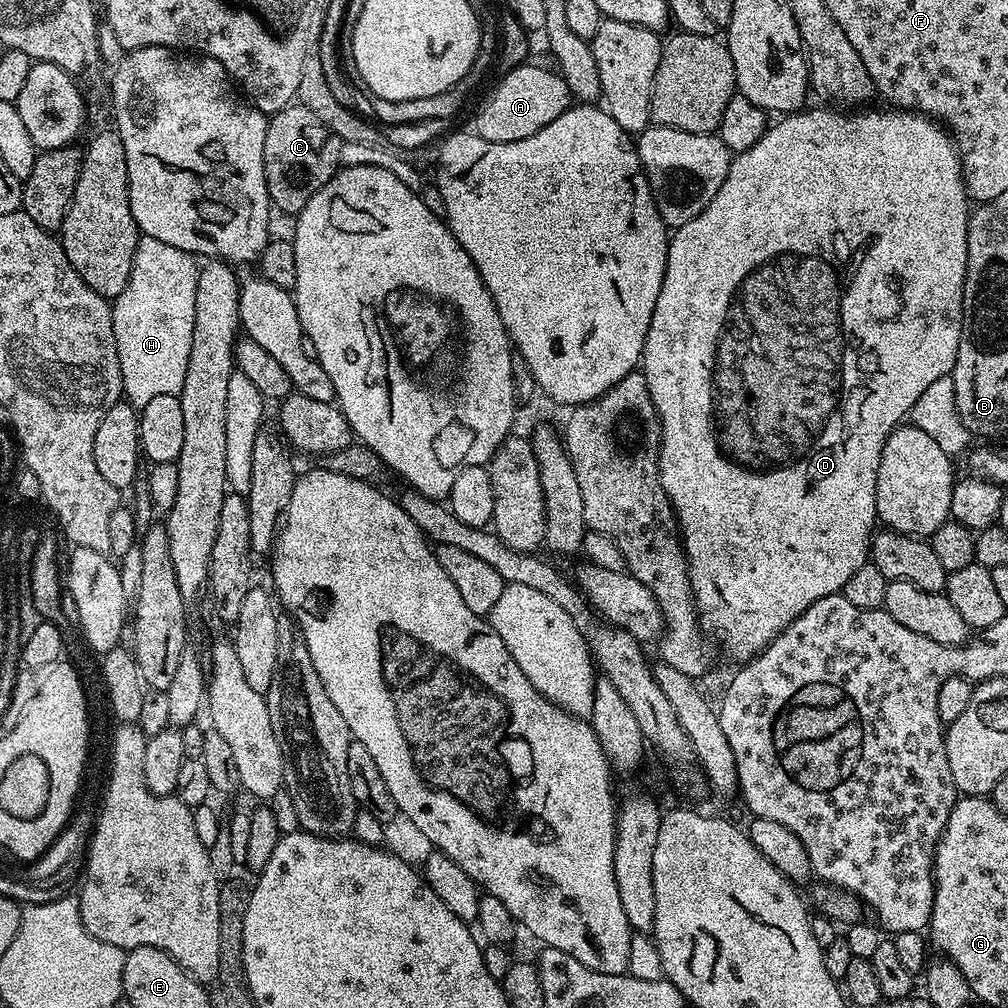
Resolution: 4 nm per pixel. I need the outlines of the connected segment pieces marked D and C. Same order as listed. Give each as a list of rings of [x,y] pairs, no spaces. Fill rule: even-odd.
[[[828,106],[797,110],[785,115],[776,125],[765,127],[762,138],[745,152],[733,155],[732,165],[726,174],[726,182],[722,182],[722,190],[710,198],[710,206],[698,214],[698,218],[690,218],[681,228],[671,233],[668,241],[668,257],[666,258],[666,274],[662,278],[662,290],[658,290],[658,302],[654,302],[654,318],[650,318],[650,330],[646,330],[646,342],[642,357],[642,371],[646,378],[646,386],[650,390],[650,398],[656,407],[660,419],[660,481],[676,511],[676,523],[680,526],[680,535],[684,542],[684,556],[688,560],[688,577],[692,587],[692,598],[696,601],[696,614],[701,629],[717,645],[724,647],[724,652],[736,662],[747,662],[753,656],[760,655],[764,647],[780,632],[788,629],[796,619],[808,609],[818,598],[826,598],[843,593],[846,582],[850,582],[850,574],[858,570],[858,566],[869,563],[870,545],[874,529],[878,524],[876,515],[876,479],[878,466],[882,462],[882,446],[886,446],[886,438],[894,428],[899,428],[902,421],[911,413],[914,402],[930,386],[930,382],[938,382],[938,378],[951,376],[954,362],[958,358],[960,331],[964,317],[964,283],[966,282],[966,266],[968,265],[968,218],[970,215],[970,197],[964,187],[964,174],[960,171],[960,153],[956,151],[953,137],[931,116],[907,110],[888,110],[892,112],[868,112],[872,110],[833,110]]]
[[[293,102],[275,113],[268,121],[264,147],[264,173],[271,207],[275,211],[277,208],[280,212],[300,213],[341,167],[338,158],[341,143],[340,137],[334,136],[305,104]]]

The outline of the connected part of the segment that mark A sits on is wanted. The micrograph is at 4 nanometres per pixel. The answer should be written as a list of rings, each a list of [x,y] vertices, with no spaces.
[[[525,62],[520,67],[509,68],[503,73],[500,85],[493,90],[492,97],[476,116],[476,135],[499,144],[518,142],[522,138],[530,138],[530,134],[538,134],[542,126],[550,126],[558,114],[570,107],[570,93],[559,71],[551,67],[539,68],[532,63]]]

